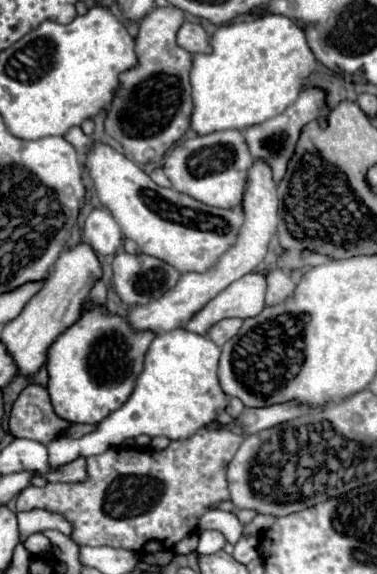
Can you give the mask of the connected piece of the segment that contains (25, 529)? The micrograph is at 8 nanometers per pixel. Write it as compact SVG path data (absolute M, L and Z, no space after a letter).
M27 511L27 513L17 513L19 519L19 535L21 543L23 537L29 537L31 533L39 533L43 529L55 529L55 525L67 525L67 519L59 513L49 513L49 511Z

